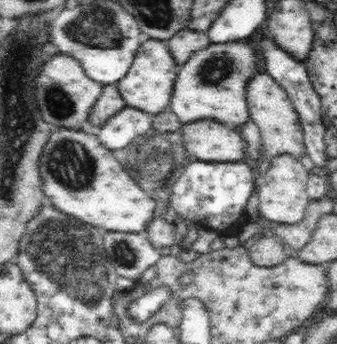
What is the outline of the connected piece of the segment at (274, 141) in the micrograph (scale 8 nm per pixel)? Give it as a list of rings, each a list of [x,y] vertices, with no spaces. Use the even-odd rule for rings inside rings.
[[[263,72],[251,79],[251,85],[248,86],[247,102],[251,121],[255,122],[260,130],[268,157],[288,154],[295,159],[301,159],[306,154],[300,118],[289,102],[287,93],[267,73]]]

